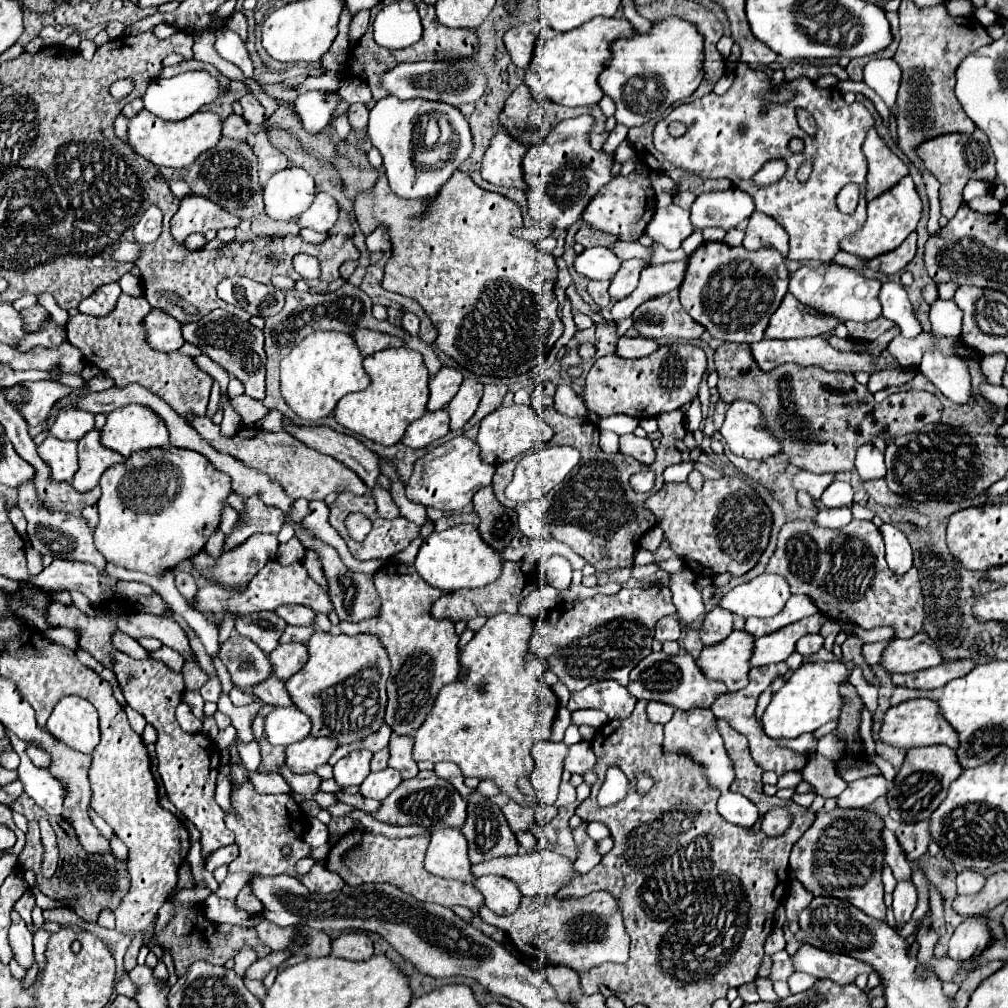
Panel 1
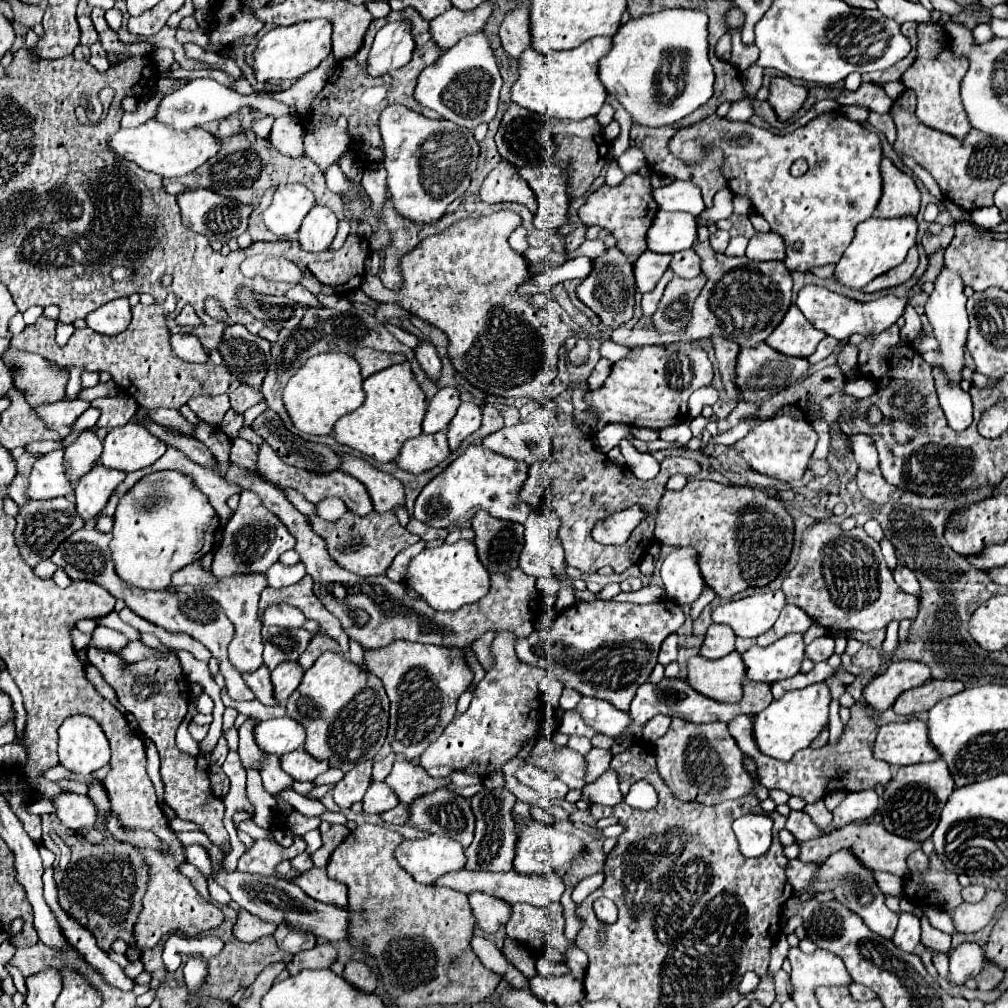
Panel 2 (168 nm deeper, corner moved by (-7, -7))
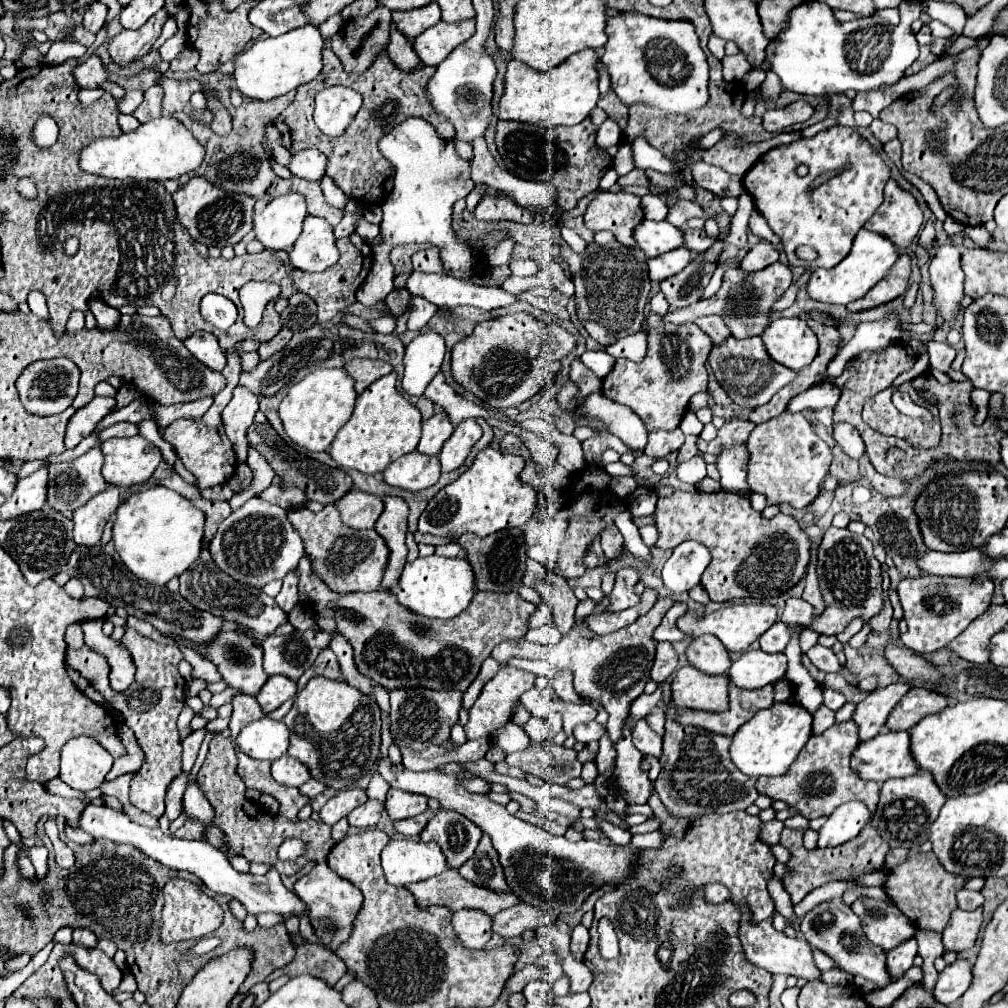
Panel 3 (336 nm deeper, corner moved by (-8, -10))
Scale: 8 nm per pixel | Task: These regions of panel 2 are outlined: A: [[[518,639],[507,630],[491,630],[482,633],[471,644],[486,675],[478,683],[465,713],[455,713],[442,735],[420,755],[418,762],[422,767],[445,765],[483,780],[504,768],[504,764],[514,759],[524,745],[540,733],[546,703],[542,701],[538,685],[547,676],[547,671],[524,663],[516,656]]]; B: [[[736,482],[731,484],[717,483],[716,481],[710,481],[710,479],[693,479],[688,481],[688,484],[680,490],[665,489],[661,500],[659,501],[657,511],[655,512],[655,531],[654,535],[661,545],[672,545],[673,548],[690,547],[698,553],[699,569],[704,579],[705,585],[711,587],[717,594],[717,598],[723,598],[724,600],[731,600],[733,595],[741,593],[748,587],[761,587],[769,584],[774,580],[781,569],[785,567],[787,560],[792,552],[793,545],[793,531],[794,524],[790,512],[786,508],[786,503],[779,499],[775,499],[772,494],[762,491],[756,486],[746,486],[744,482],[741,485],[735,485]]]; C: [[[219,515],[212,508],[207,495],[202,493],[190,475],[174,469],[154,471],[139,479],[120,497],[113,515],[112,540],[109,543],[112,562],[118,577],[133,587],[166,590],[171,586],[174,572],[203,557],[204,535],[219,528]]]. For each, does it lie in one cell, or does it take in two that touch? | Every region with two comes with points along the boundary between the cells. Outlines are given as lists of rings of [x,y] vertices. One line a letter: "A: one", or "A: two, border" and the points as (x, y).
A: two, border (495, 632), (488, 648), (492, 663), (485, 670)
B: one
C: one

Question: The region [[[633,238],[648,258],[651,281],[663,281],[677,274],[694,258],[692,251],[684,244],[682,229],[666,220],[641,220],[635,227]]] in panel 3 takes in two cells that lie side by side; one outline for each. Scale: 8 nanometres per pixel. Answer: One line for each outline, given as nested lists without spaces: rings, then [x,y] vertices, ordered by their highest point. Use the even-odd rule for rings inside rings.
[[[641,220],[635,227],[633,238],[648,259],[666,255],[666,252],[675,251],[684,243],[682,229],[666,220]]]
[[[683,243],[682,247],[675,248],[675,251],[648,259],[648,276],[651,281],[663,281],[687,267],[693,258],[692,251]]]

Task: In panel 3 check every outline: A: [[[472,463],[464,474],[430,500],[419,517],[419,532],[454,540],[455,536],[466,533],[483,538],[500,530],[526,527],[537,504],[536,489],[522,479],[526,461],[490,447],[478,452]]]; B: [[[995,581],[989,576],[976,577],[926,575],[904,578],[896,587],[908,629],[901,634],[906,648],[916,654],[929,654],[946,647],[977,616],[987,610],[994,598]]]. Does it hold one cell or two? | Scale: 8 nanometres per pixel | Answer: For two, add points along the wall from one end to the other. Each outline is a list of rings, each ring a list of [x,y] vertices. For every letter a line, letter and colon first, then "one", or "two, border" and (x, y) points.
A: one
B: one

